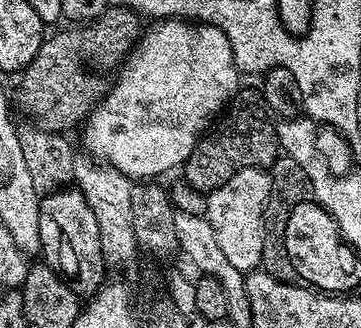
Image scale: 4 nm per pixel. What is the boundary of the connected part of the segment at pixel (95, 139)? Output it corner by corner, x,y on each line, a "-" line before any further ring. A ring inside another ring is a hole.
163,17
155,23
151,28
142,32
141,38
136,42
131,55
127,59
128,67
119,75
119,83
115,83
111,87
111,92
100,101
95,107
95,112
87,119
87,128
83,131
83,143
96,155
96,160
102,161
104,164
110,165
116,171
120,171
122,175
126,175
132,181
151,181
156,177
163,177
166,171
182,168
186,163
189,153
193,153
193,149
199,144
201,136
212,126
213,120
234,100
237,92
240,90
239,75
240,68
235,66
235,57
233,49
227,40
227,34
223,32
222,27
214,27
212,23
201,23
198,21
188,21
178,17
-
159,63
171,63
171,67
163,67
159,71

